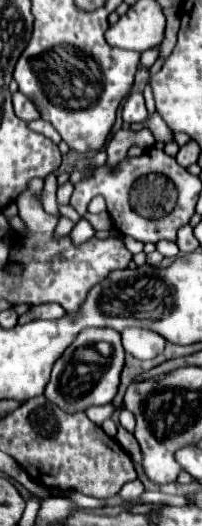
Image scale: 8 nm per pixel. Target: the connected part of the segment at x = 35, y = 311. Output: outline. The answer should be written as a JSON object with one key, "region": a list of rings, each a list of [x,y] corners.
{"region":[[[43,304],[43,306],[31,306],[27,316],[21,316],[19,324],[25,324],[25,320],[59,320],[65,316],[65,310],[59,304]]]}

